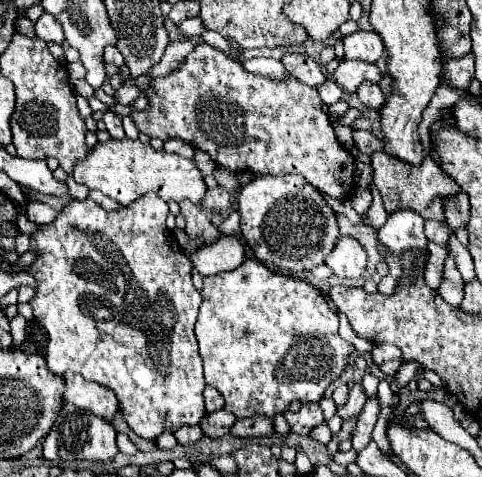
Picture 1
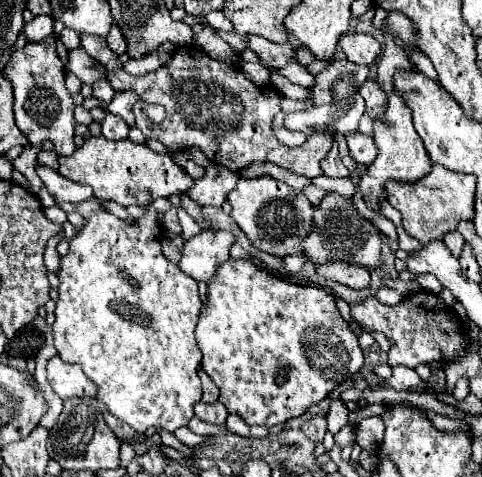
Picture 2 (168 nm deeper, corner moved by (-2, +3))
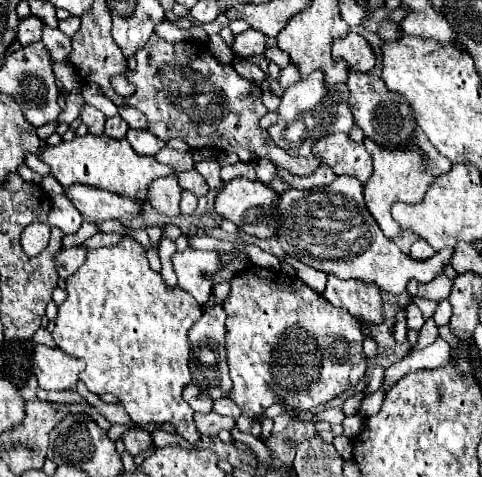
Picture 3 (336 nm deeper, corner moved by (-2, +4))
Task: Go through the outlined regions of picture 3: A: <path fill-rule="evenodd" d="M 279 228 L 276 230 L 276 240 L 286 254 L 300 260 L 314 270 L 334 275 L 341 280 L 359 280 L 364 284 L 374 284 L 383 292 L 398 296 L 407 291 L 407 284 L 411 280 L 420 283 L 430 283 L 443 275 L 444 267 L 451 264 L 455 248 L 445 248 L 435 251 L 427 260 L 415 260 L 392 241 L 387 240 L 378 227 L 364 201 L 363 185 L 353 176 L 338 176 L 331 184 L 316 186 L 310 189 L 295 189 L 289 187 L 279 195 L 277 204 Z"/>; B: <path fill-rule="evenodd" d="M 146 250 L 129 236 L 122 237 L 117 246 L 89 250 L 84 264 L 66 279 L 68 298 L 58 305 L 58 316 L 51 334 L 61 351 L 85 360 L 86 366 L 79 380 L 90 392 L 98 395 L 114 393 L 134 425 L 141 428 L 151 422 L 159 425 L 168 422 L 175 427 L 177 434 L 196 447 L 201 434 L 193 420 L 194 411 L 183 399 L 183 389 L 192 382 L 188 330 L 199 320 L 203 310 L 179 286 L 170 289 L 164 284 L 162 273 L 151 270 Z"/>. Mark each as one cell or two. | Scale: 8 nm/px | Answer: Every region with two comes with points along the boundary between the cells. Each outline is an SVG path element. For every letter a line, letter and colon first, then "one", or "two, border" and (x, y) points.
A: one
B: one

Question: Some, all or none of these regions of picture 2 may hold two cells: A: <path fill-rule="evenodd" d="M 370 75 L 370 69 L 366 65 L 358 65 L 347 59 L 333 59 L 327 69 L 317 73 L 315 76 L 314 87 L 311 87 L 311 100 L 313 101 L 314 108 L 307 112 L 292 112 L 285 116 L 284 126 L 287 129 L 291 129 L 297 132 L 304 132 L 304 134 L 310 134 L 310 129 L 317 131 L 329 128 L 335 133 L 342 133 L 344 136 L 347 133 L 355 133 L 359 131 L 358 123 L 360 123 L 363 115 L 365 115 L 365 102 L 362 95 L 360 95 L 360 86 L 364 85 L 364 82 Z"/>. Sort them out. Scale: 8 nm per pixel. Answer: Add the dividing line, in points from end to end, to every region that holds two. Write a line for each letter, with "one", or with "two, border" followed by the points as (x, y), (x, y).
A: one

